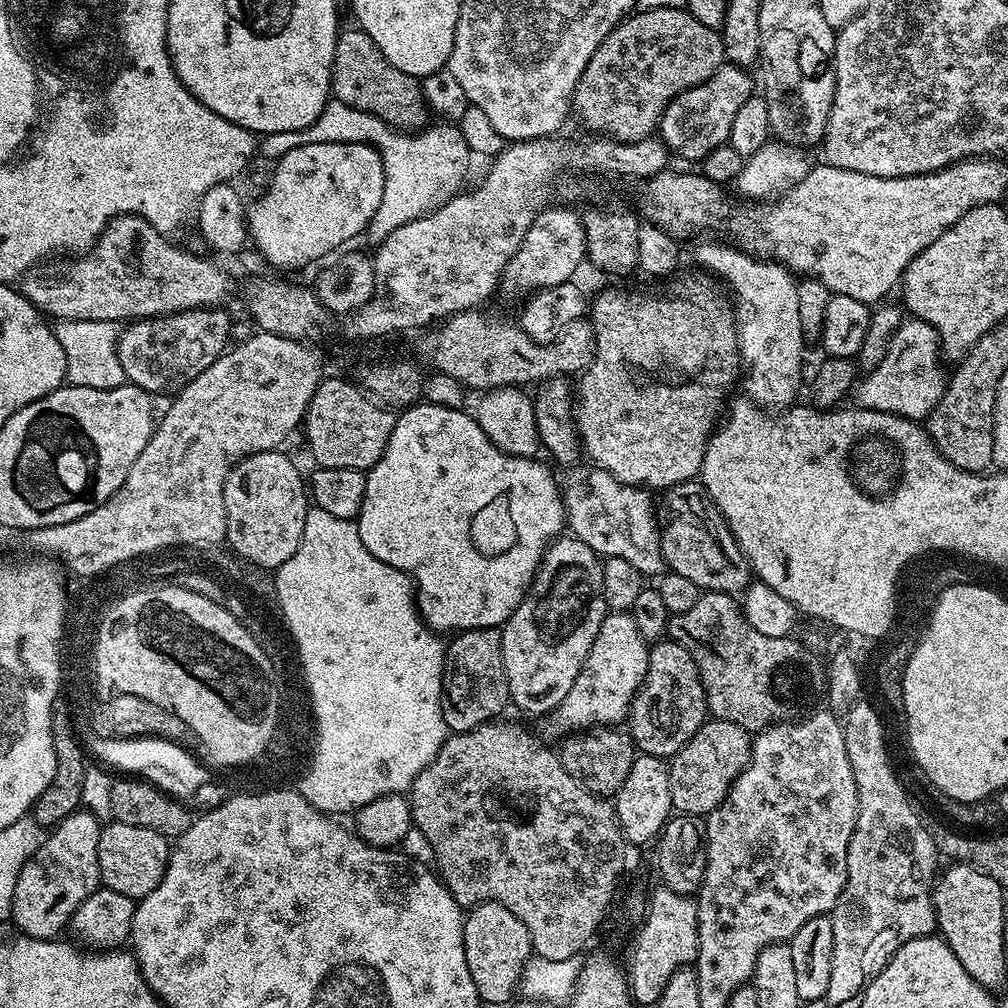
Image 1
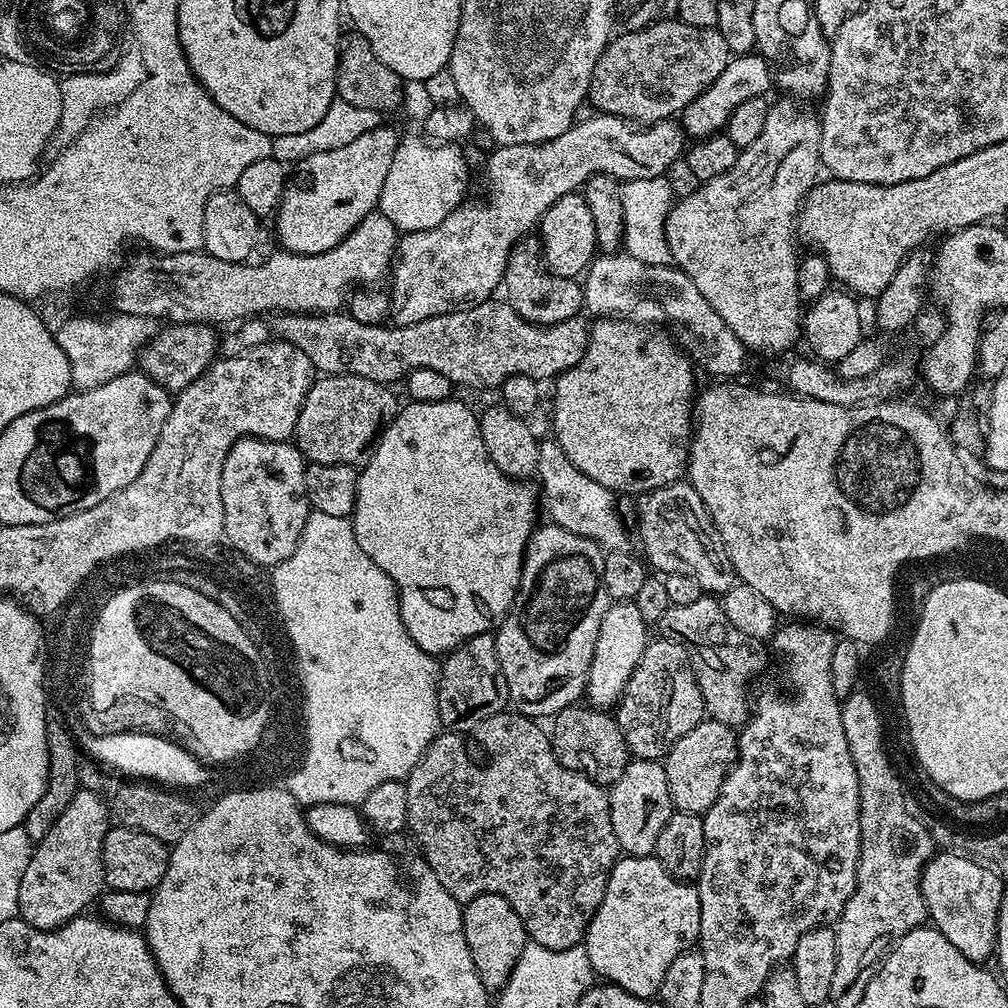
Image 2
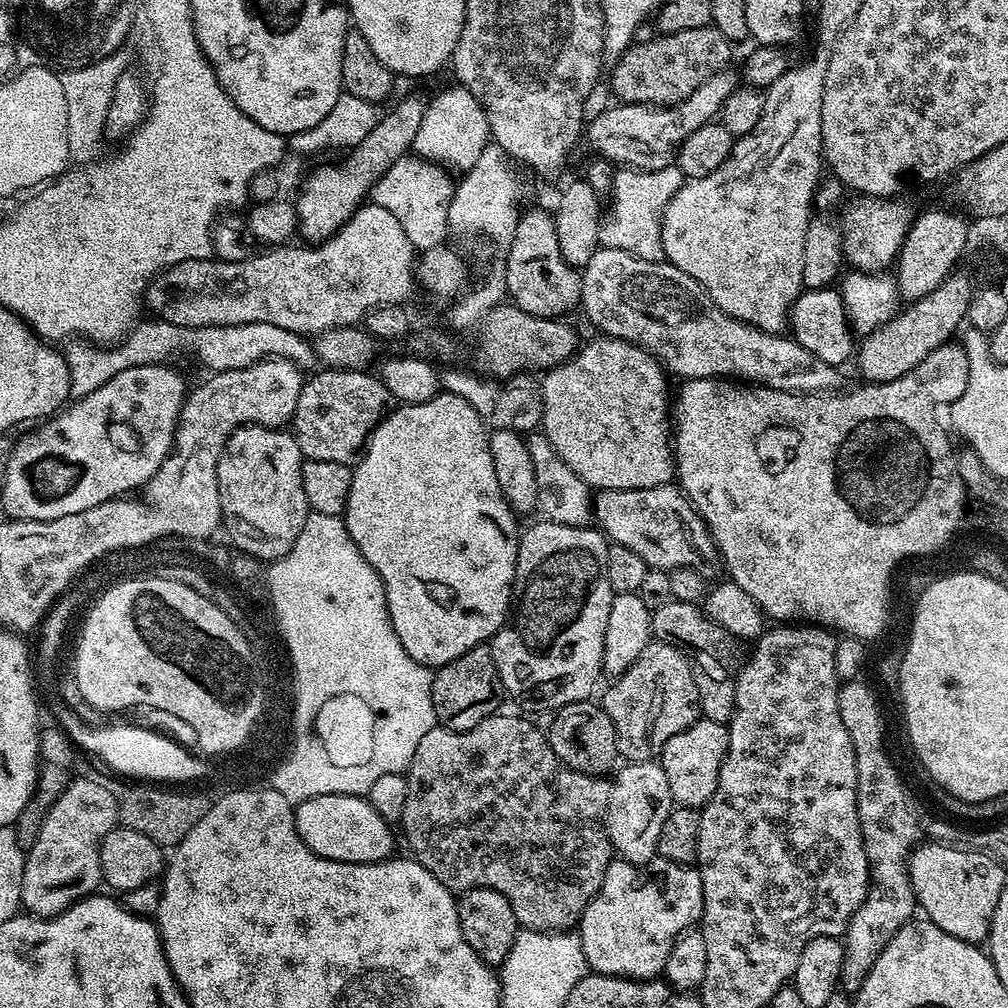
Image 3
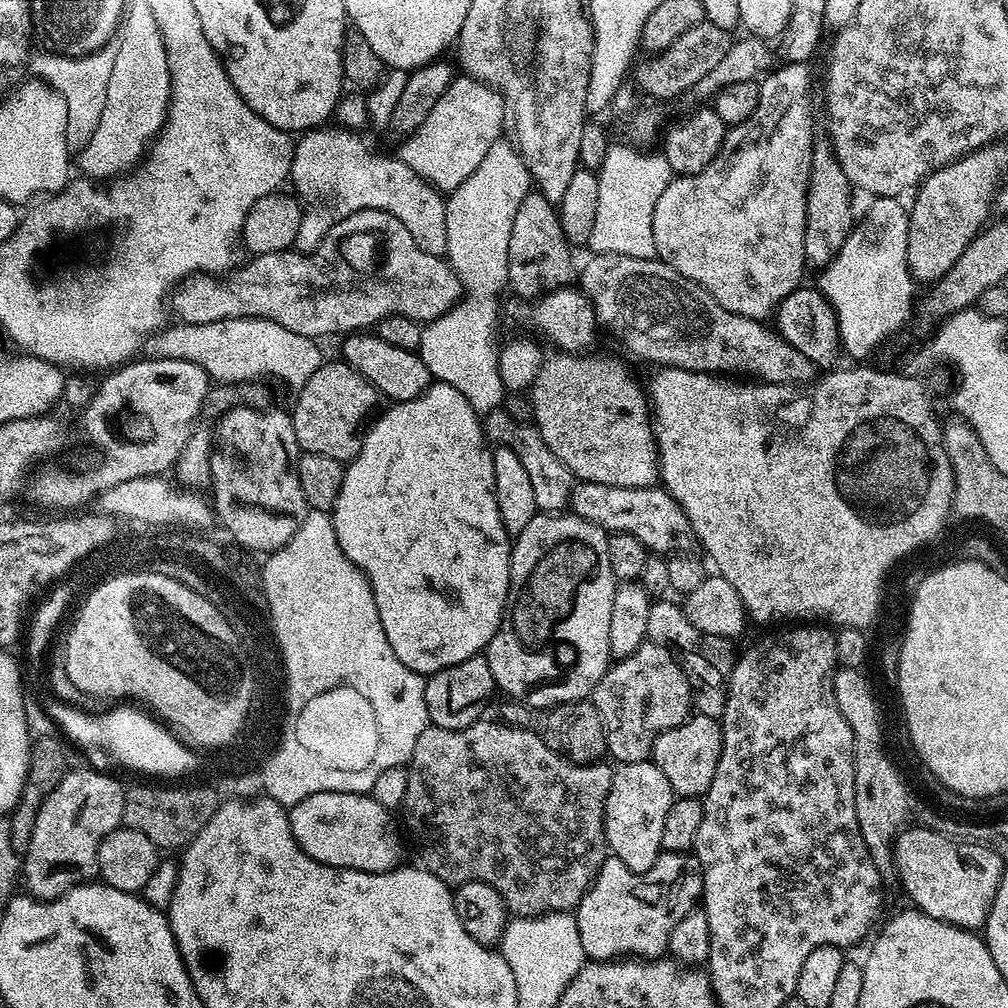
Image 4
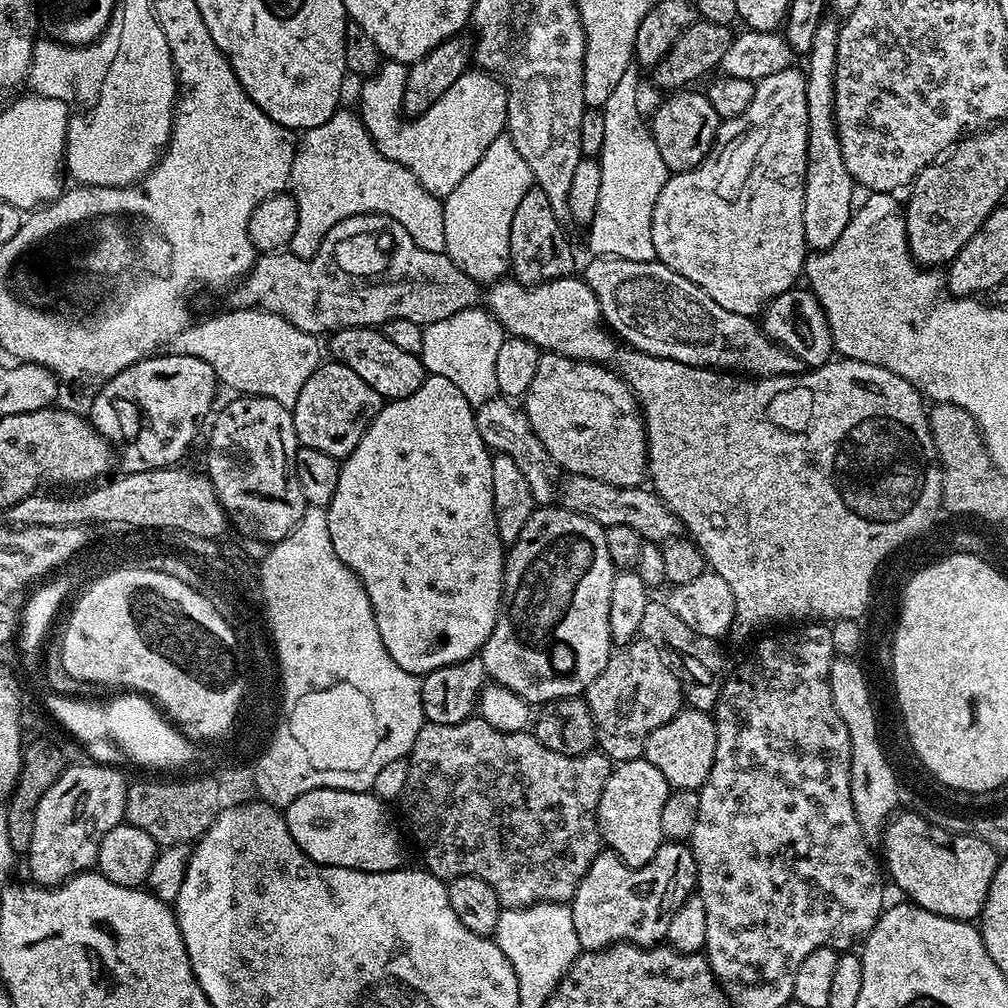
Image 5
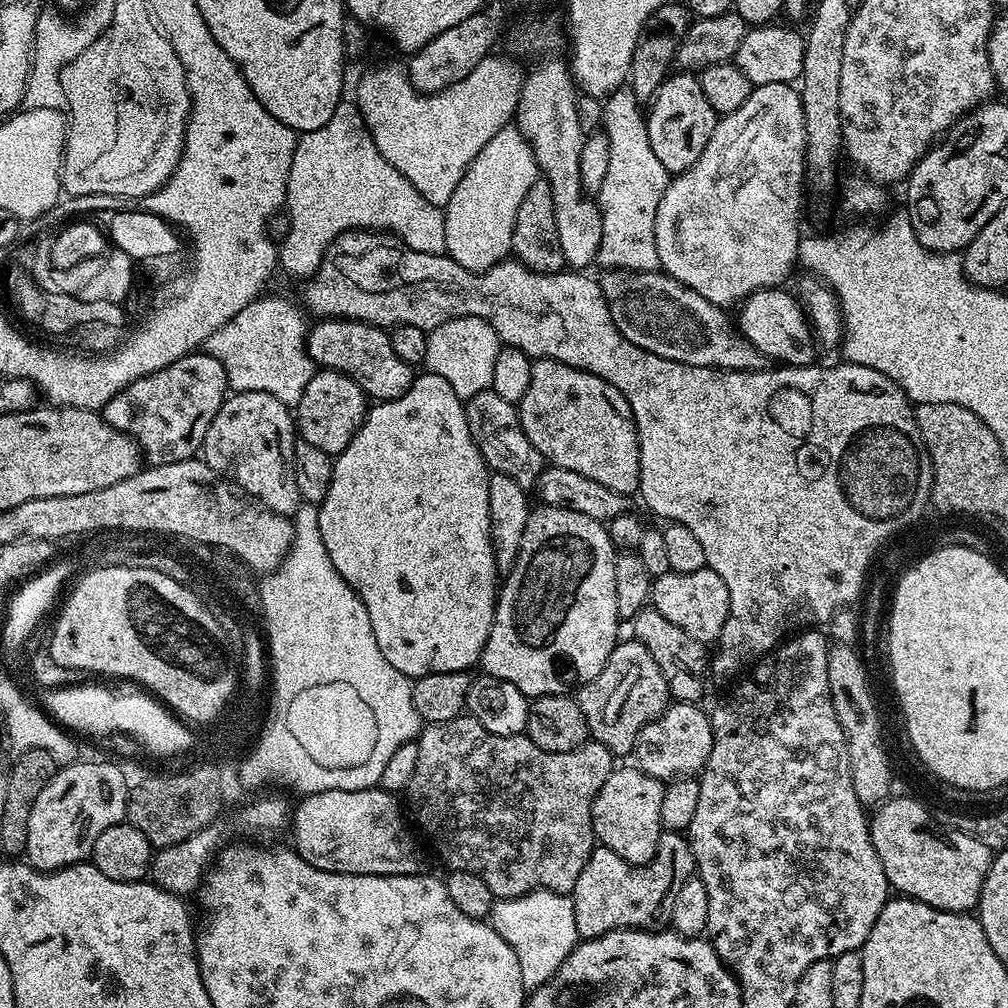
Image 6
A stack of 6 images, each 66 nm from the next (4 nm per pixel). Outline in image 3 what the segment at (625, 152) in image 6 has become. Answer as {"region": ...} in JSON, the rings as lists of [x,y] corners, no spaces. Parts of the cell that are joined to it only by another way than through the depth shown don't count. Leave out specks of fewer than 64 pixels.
{"region":[[[675,164],[663,167],[658,171],[638,171],[636,169],[619,169],[613,173],[610,208],[605,211],[599,228],[599,240],[603,247],[614,250],[626,250],[626,254],[634,254],[634,258],[642,258],[646,262],[664,260],[661,240],[661,218],[670,198],[679,190],[685,181],[681,170]]]}

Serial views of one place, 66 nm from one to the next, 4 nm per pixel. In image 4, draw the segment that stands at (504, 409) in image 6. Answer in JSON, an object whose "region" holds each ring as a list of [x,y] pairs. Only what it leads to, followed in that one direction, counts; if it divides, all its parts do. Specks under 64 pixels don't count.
{"region":[[[504,410],[487,413],[482,423],[484,435],[493,445],[509,448],[514,450],[514,454],[518,454],[518,462],[522,462],[526,475],[530,477],[537,509],[544,514],[563,513],[572,499],[574,477],[572,471],[560,461],[558,454],[554,454],[554,450],[546,446],[540,431],[531,423],[519,424],[518,421],[511,420]]]}

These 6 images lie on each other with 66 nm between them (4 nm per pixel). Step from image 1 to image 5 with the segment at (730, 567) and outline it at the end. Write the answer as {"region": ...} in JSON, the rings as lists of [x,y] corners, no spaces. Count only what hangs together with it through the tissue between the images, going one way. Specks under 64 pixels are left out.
{"region":[[[565,475],[558,485],[558,500],[563,507],[568,508],[574,514],[582,514],[591,520],[597,520],[605,528],[610,526],[630,526],[640,535],[641,541],[663,545],[666,540],[675,540],[681,535],[682,525],[670,509],[662,502],[662,498],[652,491],[651,487],[623,488],[622,486],[610,486],[606,482],[598,482],[598,478],[586,478],[585,476]]]}

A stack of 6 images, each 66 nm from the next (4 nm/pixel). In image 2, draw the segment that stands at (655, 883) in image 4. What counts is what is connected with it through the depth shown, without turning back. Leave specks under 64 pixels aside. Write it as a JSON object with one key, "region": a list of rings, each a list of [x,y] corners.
{"region":[[[624,854],[610,870],[606,894],[590,918],[582,943],[589,950],[600,948],[598,968],[611,983],[650,1000],[659,993],[670,962],[699,941],[701,926],[700,889],[695,883],[671,876],[655,855]]]}

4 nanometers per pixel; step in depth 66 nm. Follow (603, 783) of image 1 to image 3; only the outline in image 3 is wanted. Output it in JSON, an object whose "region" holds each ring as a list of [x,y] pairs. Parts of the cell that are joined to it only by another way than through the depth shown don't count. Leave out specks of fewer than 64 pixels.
{"region":[[[591,699],[579,700],[555,709],[553,716],[556,717],[553,718],[552,725],[546,728],[548,745],[556,757],[575,772],[607,777],[617,767],[616,760],[618,761],[614,722],[610,722],[603,706],[592,703]]]}

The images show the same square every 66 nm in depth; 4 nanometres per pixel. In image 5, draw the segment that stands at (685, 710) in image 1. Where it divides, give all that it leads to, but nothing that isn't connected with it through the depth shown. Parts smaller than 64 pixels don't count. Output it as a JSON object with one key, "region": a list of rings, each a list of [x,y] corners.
{"region":[[[637,638],[630,644],[617,647],[608,657],[606,670],[590,682],[586,699],[596,727],[596,748],[609,760],[641,759],[646,738],[650,738],[658,726],[666,726],[666,722],[685,707],[684,684],[677,669],[672,669],[664,661],[664,656],[665,653],[655,644]]]}

